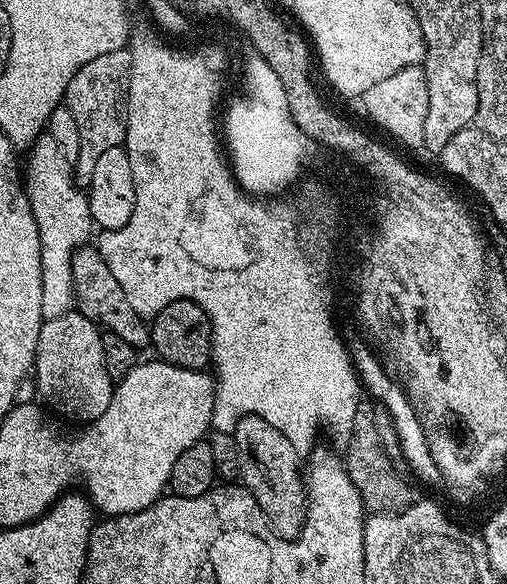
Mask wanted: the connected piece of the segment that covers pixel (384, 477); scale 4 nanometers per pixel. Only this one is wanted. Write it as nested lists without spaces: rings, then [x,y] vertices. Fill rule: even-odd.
[[[371,398],[359,399],[356,418],[352,422],[346,442],[346,473],[356,486],[363,509],[367,513],[403,512],[414,503],[416,480],[411,473],[409,462],[405,460],[392,415],[382,403]]]

